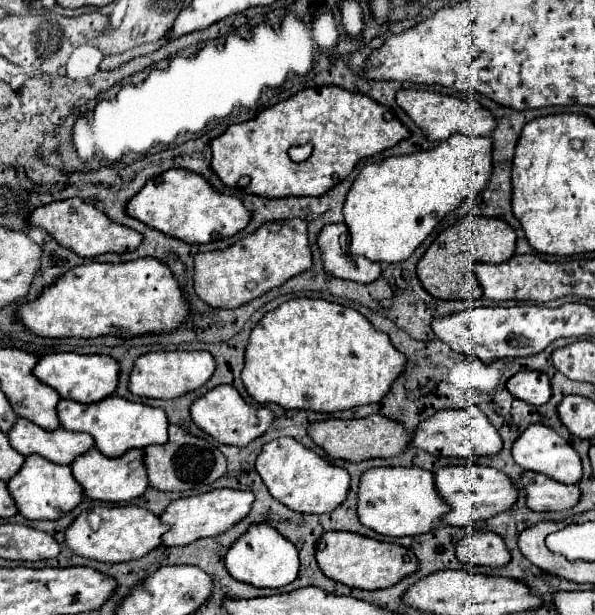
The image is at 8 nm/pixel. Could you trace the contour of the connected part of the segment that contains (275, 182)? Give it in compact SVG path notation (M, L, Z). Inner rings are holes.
M312 87L264 109L246 123L230 125L222 135L212 139L210 171L226 187L238 187L240 181L248 181L242 191L266 199L294 195L318 197L346 179L360 159L394 147L404 137L408 137L408 129L390 107L342 87ZM306 143L312 145L312 155L302 163L294 163L288 157L288 149Z

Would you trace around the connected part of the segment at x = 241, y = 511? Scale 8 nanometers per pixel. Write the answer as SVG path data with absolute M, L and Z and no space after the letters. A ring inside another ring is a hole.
M214 489L208 493L182 497L172 501L158 517L162 523L170 525L170 531L162 535L164 545L188 545L202 537L216 537L238 523L242 517L248 515L250 505L254 501L252 491L236 491L236 489Z

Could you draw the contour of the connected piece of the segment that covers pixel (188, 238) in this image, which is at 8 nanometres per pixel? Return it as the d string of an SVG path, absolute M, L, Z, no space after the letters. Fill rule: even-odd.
M170 169L150 179L138 191L138 195L134 195L126 203L126 213L160 233L182 239L190 245L202 245L232 237L242 231L250 221L250 211L242 205L238 197L214 191L200 175L186 169Z

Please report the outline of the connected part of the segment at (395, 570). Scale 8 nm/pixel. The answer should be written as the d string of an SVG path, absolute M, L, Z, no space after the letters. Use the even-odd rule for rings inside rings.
M330 531L324 533L316 547L316 561L318 567L324 571L326 577L344 583L356 589L384 589L398 583L402 577L416 571L418 561L410 549L400 545L374 541L370 537L346 531Z

